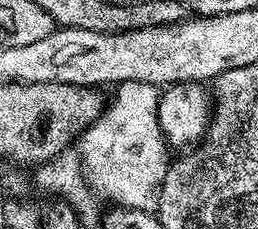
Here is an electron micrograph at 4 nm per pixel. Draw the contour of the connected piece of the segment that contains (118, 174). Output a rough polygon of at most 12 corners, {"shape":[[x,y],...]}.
{"shape":[[121,82],[77,138],[87,182],[151,212],[169,165],[161,90]]}

